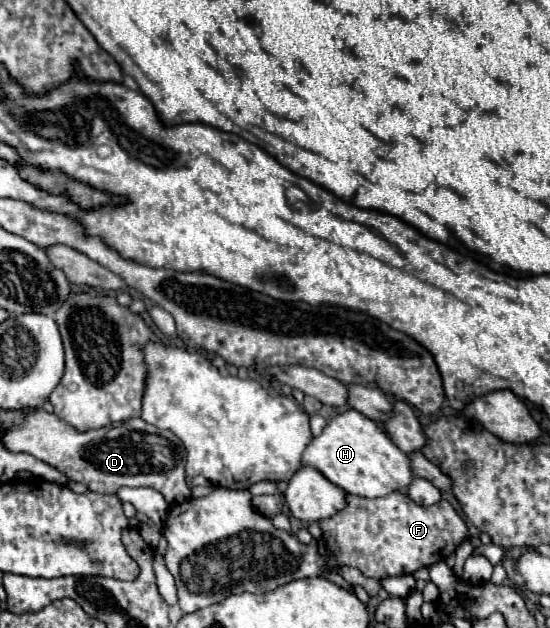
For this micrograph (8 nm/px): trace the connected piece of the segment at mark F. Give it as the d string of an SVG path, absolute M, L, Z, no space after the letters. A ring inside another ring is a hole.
M391 492L383 498L361 498L347 494L345 508L335 516L321 520L327 550L337 564L353 566L369 578L413 574L421 566L445 560L469 536L467 524L455 508L441 500L433 506L419 506L403 492Z

